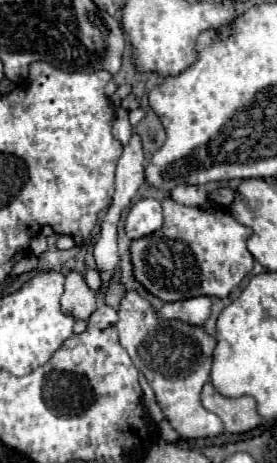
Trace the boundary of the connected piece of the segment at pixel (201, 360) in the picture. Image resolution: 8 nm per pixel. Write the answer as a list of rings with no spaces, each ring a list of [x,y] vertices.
[[[125,292],[119,308],[119,342],[131,356],[139,372],[145,374],[155,392],[163,416],[181,438],[207,438],[223,432],[221,420],[201,406],[199,394],[209,380],[213,350],[217,340],[203,332],[201,326],[189,326],[177,320],[159,320],[151,304],[137,292]]]

